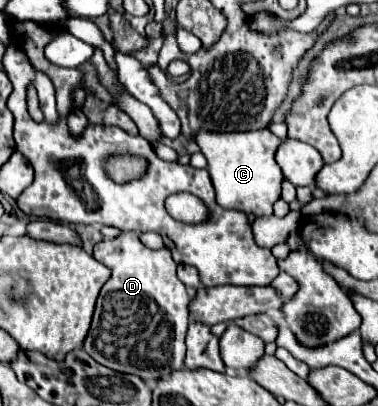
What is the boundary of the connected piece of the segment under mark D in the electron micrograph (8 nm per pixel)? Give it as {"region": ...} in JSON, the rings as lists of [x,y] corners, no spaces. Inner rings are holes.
{"region":[[[123,232],[115,240],[101,240],[99,244],[95,244],[93,256],[111,270],[111,278],[105,282],[97,298],[91,330],[83,344],[85,352],[103,366],[109,366],[111,370],[135,374],[151,384],[161,378],[169,378],[173,370],[181,370],[185,360],[185,334],[191,298],[187,296],[185,284],[175,274],[177,264],[173,262],[171,252],[167,248],[151,250],[141,244],[135,232]]]}

